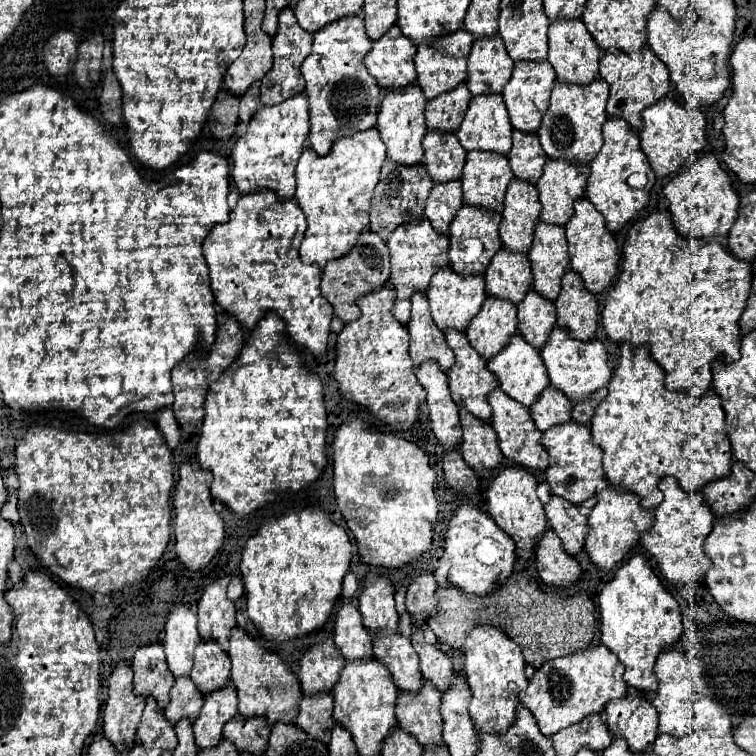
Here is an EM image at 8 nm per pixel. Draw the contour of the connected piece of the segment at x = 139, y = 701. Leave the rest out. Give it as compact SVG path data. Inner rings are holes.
M120 660L108 678L108 700L102 716L104 736L114 744L116 750L134 744L144 706L144 696L134 694L130 664Z

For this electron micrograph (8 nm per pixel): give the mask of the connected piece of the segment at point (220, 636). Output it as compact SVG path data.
M220 576L212 584L208 584L198 600L198 632L200 636L214 638L228 650L230 630L236 626L236 610L234 602L226 596L226 586L230 576Z

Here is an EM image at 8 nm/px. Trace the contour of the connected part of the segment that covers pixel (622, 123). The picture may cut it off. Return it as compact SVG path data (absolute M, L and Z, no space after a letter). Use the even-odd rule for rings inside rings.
M608 116L604 122L604 128L602 128L602 136L604 136L604 146L590 162L590 178L588 178L588 186L586 186L586 198L606 218L608 230L616 232L648 204L648 192L650 192L652 184L656 182L656 174L654 174L652 166L648 164L644 152L640 150L638 132L626 120ZM632 172L644 172L648 176L648 186L640 188L640 190L630 188L626 178Z

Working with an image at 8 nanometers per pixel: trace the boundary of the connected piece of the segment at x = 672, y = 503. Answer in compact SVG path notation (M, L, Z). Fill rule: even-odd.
M666 476L660 480L658 488L664 494L662 504L656 508L654 526L640 536L642 546L656 558L660 572L674 584L694 584L700 582L710 568L710 560L704 554L704 540L712 530L714 514L706 506L702 494L686 492L676 478Z

